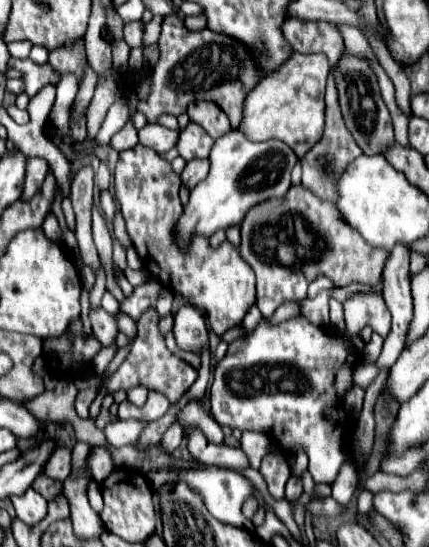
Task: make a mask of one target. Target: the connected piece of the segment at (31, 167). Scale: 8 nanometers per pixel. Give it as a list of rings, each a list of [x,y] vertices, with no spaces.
[[[27,159],[27,175],[25,175],[25,185],[23,185],[23,195],[21,195],[21,201],[29,201],[37,191],[39,187],[43,185],[45,181],[45,175],[47,175],[47,161],[45,159]]]

